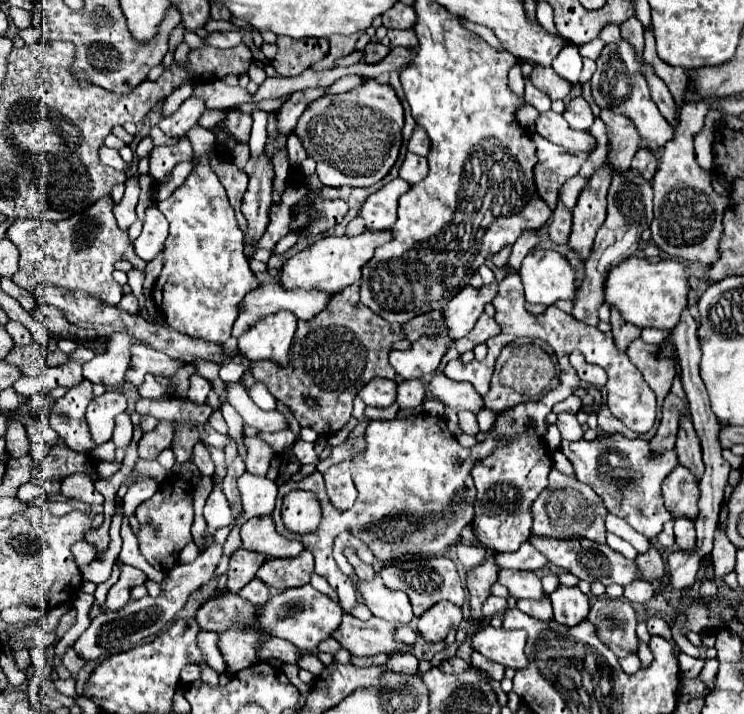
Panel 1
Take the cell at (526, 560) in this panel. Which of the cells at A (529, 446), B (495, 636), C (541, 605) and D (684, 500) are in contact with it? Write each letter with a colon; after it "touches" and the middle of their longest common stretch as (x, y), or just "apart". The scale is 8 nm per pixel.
A: touches (502, 551)
B: apart
C: apart
D: apart

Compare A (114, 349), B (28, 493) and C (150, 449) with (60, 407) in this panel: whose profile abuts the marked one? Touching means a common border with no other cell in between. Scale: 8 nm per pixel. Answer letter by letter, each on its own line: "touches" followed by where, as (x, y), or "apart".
A: touches (88, 380)
B: apart
C: apart

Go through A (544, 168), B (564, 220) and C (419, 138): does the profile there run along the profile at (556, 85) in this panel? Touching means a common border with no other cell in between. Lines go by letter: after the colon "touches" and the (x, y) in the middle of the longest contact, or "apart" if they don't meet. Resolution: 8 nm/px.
A: apart
B: apart
C: apart

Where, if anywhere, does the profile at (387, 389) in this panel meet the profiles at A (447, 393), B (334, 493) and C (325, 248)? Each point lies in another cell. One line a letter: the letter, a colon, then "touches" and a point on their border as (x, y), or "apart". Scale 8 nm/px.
A: apart
B: apart
C: apart

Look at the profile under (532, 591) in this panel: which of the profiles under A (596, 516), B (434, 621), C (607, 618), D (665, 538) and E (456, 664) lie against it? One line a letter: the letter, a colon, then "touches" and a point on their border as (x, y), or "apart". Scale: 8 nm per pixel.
A: apart
B: apart
C: apart
D: apart
E: apart

